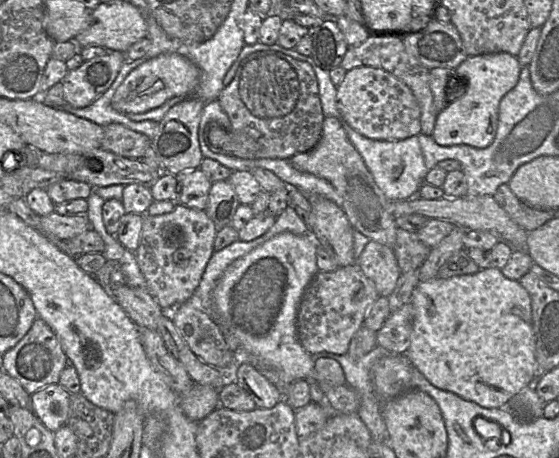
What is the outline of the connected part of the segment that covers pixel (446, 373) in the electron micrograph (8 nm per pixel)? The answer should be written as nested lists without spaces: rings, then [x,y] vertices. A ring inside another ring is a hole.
[[[488,267],[480,269],[475,274],[453,276],[442,279],[435,277],[425,282],[419,282],[412,292],[410,303],[413,306],[413,325],[410,345],[405,355],[410,363],[436,388],[450,391],[464,400],[475,402],[484,408],[504,408],[508,402],[523,388],[531,386],[537,380],[537,362],[535,357],[535,335],[532,322],[531,298],[519,280],[512,280],[503,275],[501,270]]]

